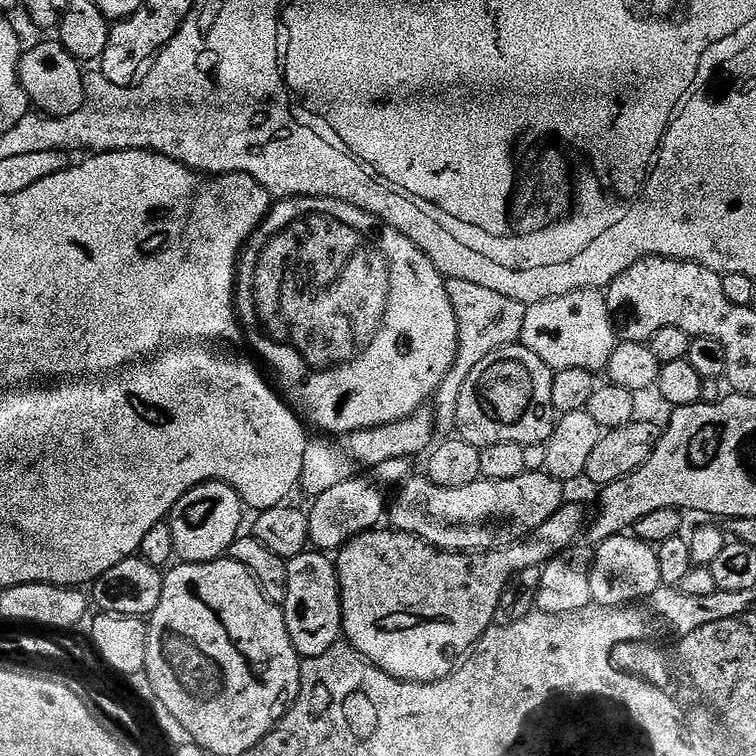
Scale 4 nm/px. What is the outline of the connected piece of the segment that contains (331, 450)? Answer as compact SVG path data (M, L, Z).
M429 407L420 408L413 415L396 423L383 424L380 427L367 428L362 431L352 431L337 436L318 436L311 439L306 448L302 462L302 474L299 487L310 498L321 496L339 482L348 481L358 476L366 469L373 468L390 458L413 457L425 451L430 445L430 439L435 439L435 422L433 411Z

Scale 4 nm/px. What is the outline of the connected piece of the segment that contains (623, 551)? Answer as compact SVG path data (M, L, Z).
M635 534L611 536L609 540L599 541L592 557L592 569L590 570L592 604L597 608L623 608L630 604L643 602L662 587L661 578L662 574L658 570L658 554L653 545L647 544L644 540L639 540Z

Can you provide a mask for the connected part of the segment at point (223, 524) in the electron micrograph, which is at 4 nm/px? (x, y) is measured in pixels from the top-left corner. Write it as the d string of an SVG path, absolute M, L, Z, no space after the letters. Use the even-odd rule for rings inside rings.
M204 481L183 495L169 512L168 523L177 559L187 564L204 564L221 559L241 533L244 503L234 489L220 481Z

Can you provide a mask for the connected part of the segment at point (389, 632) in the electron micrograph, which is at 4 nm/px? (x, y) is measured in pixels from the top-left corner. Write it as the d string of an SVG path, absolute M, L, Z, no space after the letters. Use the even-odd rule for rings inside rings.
M566 502L550 518L546 518L546 522L542 522L542 526L535 528L523 540L518 540L514 544L507 544L505 548L493 548L490 552L446 552L442 548L436 548L433 544L420 540L417 536L411 536L409 532L398 532L395 530L387 530L388 532L380 532L381 530L364 532L339 549L338 555L334 560L336 573L340 579L340 601L342 602L342 618L344 619L343 635L354 650L361 652L370 663L378 666L396 680L405 680L415 684L429 684L435 680L441 680L442 677L448 675L453 667L452 655L455 652L467 653L469 649L479 642L486 629L491 628L496 623L498 602L502 598L506 586L512 581L513 576L518 575L519 572L527 568L540 568L558 554L562 554L567 548L573 547L579 541L576 539L580 536L583 524L585 527L586 516L584 520L583 508L578 504Z

